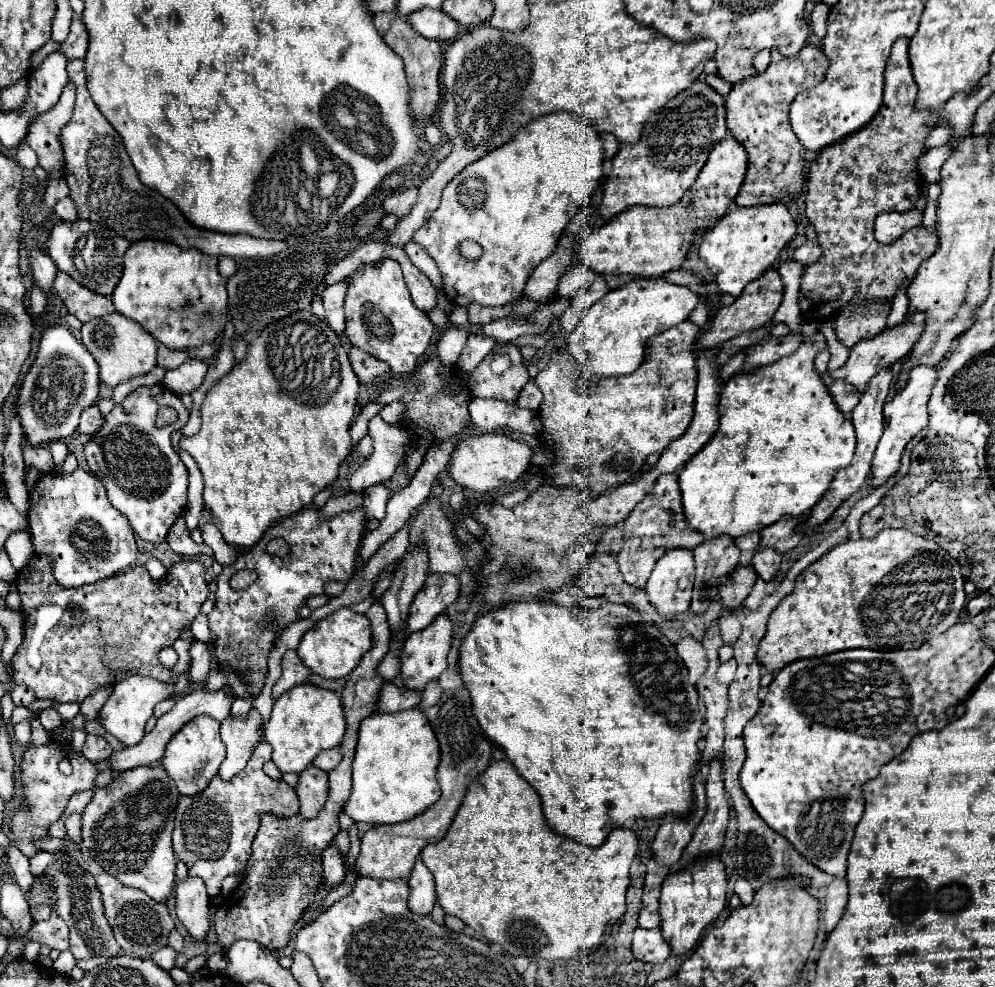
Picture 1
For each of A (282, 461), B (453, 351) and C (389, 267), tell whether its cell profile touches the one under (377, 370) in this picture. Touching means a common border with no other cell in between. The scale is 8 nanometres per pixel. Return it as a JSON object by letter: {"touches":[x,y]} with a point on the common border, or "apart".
{"A":{"touches":[352,368]},"B":"apart","C":{"touches":[373,356]}}

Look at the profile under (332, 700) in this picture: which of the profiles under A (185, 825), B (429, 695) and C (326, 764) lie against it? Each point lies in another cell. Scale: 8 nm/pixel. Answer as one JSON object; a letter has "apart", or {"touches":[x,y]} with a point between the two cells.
{"A":{"touches":[271,748]},"B":"apart","C":{"touches":[322,750]}}

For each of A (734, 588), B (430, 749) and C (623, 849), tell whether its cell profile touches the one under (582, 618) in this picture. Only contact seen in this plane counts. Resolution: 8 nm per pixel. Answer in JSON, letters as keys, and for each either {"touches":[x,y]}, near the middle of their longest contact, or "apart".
{"A":"apart","B":"apart","C":{"touches":[545,817]}}

